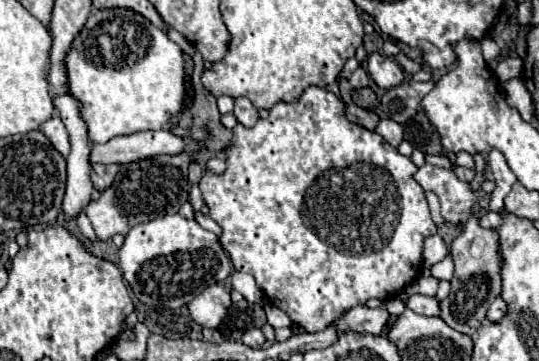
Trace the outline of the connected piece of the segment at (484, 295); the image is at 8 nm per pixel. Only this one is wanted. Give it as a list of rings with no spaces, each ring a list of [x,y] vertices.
[[[479,203],[473,207],[471,219],[467,219],[463,233],[451,243],[451,259],[455,263],[455,275],[451,279],[451,293],[447,299],[439,303],[439,317],[455,331],[473,335],[475,329],[485,321],[487,307],[493,303],[495,297],[501,293],[501,275],[499,275],[499,239],[497,233],[491,229],[483,229],[477,223]]]

